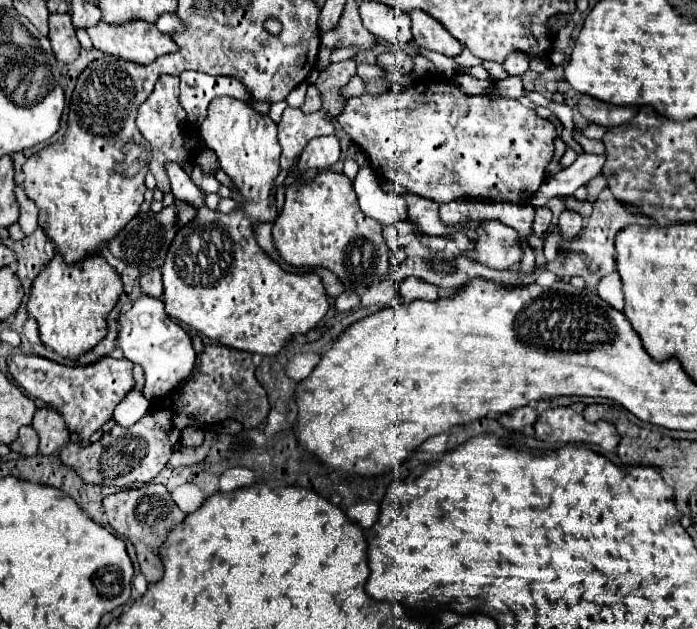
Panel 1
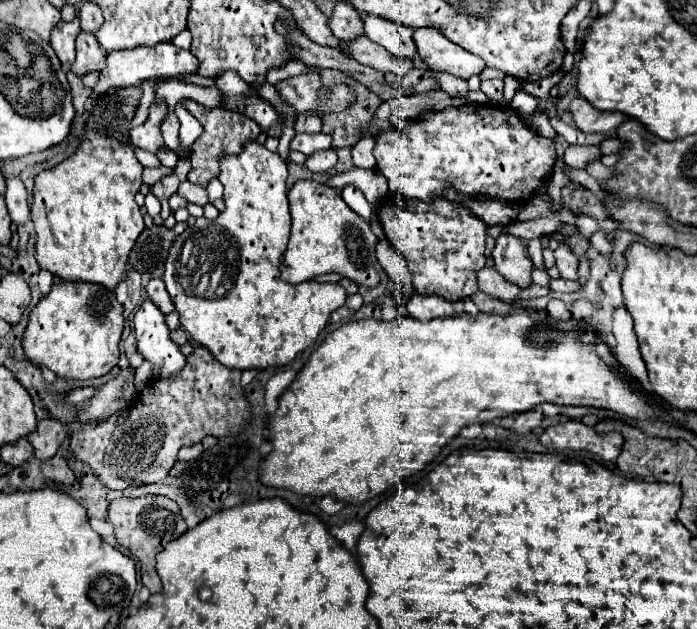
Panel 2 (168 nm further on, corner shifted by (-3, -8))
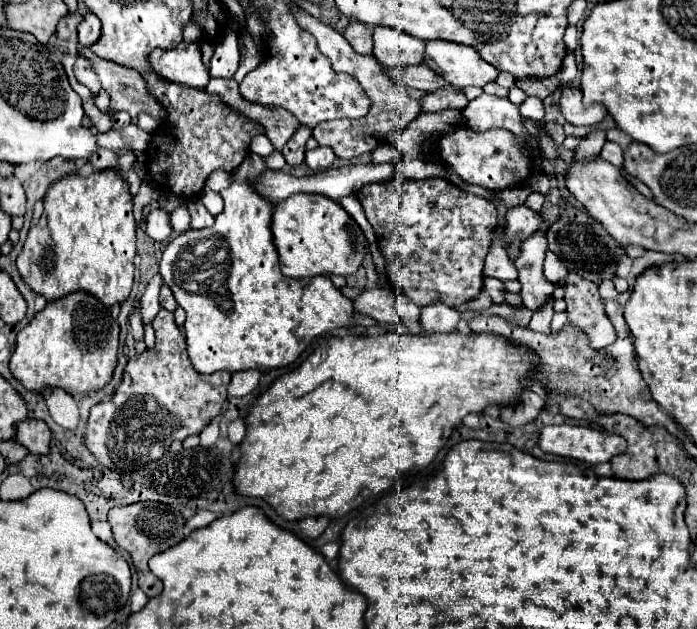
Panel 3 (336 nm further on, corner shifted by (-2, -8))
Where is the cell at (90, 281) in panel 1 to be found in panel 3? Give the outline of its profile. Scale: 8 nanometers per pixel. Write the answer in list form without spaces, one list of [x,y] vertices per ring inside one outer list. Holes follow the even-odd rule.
[[[75,292],[49,302],[17,334],[9,370],[29,392],[43,394],[47,388],[61,388],[71,396],[85,396],[111,382],[117,366],[117,346],[119,324],[111,318],[111,312],[97,298]]]

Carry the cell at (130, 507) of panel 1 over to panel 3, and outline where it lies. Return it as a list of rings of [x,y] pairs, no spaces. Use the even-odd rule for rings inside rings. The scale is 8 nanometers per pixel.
[[[137,502],[137,504],[129,504],[129,506],[117,506],[113,510],[109,510],[107,522],[111,524],[115,542],[119,548],[123,548],[125,552],[129,552],[133,566],[137,570],[137,584],[139,588],[151,598],[151,596],[159,596],[163,592],[163,584],[161,580],[149,572],[147,560],[175,544],[179,544],[185,538],[185,520],[179,514],[179,510],[173,510],[165,504],[159,502]]]

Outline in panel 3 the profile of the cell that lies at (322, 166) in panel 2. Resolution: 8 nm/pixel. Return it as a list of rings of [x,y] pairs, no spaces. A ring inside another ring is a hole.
[[[319,146],[319,148],[315,148],[315,150],[309,150],[307,154],[305,154],[305,164],[311,168],[311,170],[327,170],[331,164],[333,164],[333,160],[335,160],[335,154],[333,154],[333,150],[331,148],[327,148],[327,146]]]

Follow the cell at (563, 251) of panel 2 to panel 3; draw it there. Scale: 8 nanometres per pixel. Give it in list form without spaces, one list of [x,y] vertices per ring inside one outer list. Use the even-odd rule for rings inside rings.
[[[569,274],[565,280],[565,302],[569,324],[589,336],[589,346],[593,350],[603,350],[617,340],[595,282]]]

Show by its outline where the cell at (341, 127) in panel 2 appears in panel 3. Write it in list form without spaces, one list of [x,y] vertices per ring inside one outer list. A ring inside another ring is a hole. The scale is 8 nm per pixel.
[[[303,10],[297,12],[297,20],[299,20],[299,24],[303,28],[307,28],[315,36],[315,40],[319,44],[319,50],[331,60],[331,66],[337,72],[351,74],[363,86],[363,90],[367,92],[367,96],[373,102],[371,104],[371,112],[365,118],[357,118],[357,120],[329,120],[329,122],[317,124],[313,128],[313,138],[321,146],[329,146],[335,152],[335,156],[339,156],[339,158],[355,158],[355,156],[361,156],[361,154],[369,154],[377,146],[389,142],[395,134],[403,132],[409,126],[409,122],[415,120],[421,114],[419,100],[415,100],[415,98],[411,98],[407,94],[407,86],[403,82],[391,80],[387,76],[387,72],[379,66],[379,62],[373,56],[357,54],[351,48],[351,44],[337,30],[321,24],[319,20],[315,20],[313,16],[309,16]]]

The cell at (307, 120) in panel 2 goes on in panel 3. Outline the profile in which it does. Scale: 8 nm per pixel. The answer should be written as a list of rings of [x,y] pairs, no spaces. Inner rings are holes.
[[[301,126],[299,132],[291,136],[291,140],[283,146],[281,154],[289,166],[299,166],[305,160],[305,142],[311,138],[311,128]]]

